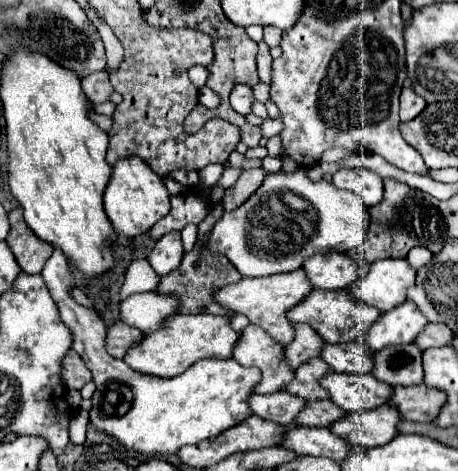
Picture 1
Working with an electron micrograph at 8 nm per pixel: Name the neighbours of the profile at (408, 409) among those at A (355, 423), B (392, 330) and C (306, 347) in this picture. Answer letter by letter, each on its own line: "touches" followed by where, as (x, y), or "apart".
A: touches (394, 410)
B: apart
C: apart

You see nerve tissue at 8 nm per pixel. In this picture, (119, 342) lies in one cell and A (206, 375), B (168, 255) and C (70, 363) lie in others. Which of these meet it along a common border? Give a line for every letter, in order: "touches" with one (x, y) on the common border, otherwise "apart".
A: touches (105, 346)
B: apart
C: apart

